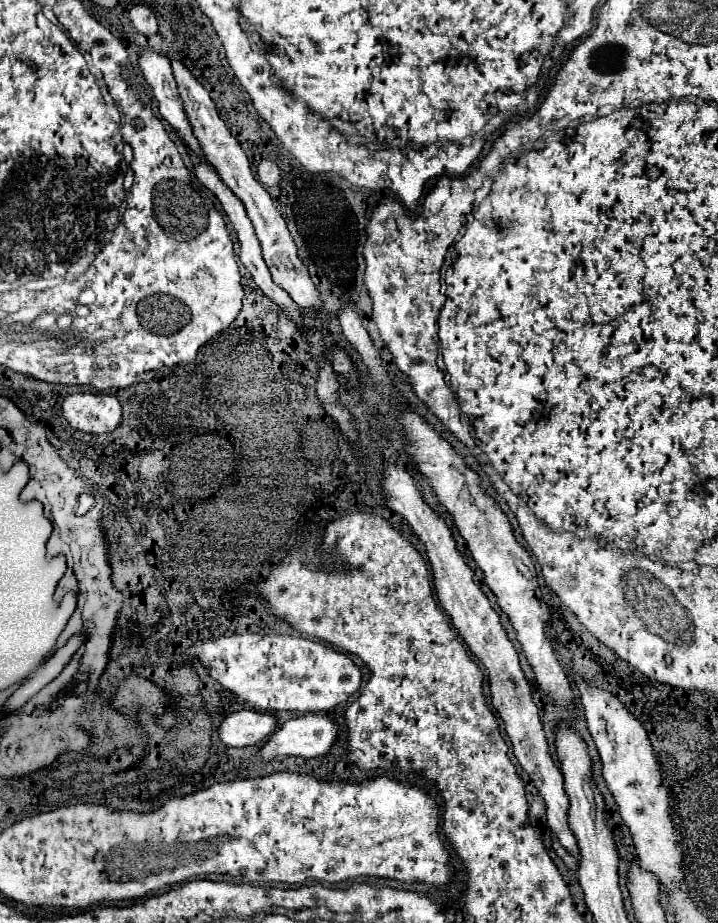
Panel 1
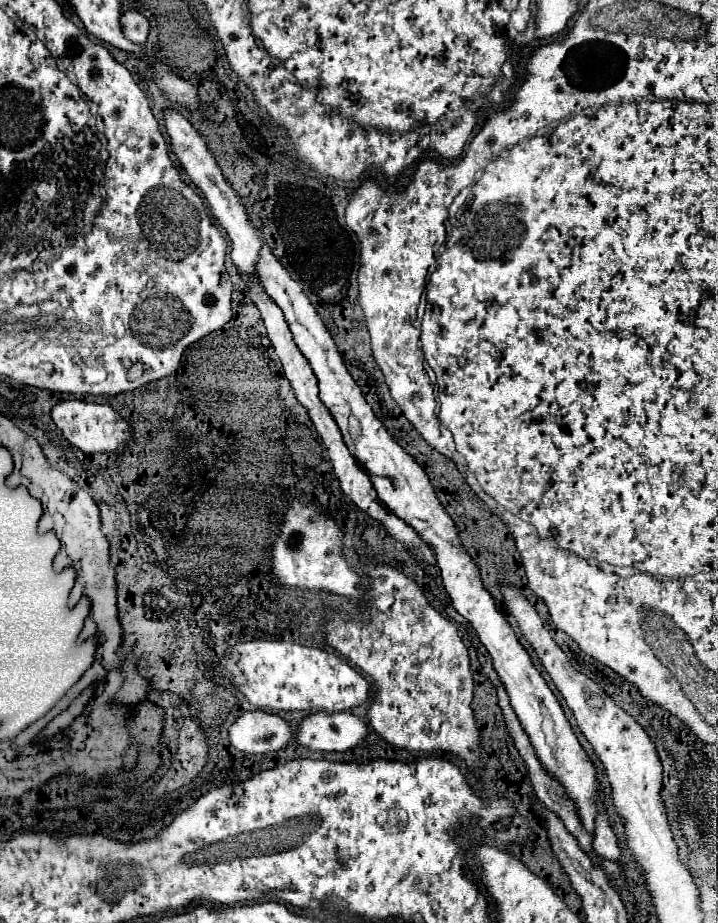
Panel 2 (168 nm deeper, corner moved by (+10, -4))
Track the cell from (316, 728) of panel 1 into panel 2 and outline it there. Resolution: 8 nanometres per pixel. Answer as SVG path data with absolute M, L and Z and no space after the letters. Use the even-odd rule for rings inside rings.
M348 711L312 713L304 717L296 731L296 743L310 751L346 751L366 737L366 723Z

